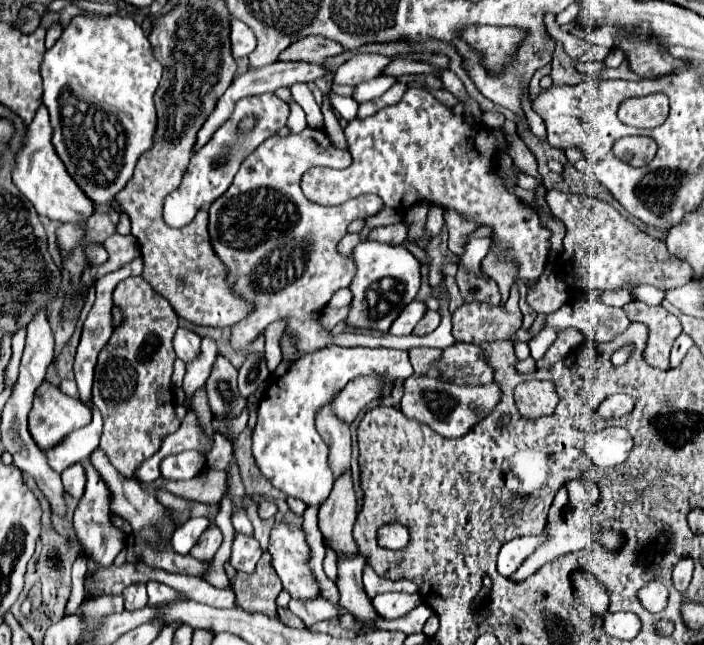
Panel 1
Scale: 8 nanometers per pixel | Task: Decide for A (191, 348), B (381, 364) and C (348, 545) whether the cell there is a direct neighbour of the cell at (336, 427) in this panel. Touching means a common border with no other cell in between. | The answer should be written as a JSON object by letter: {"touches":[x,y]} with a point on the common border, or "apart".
{"A":"apart","B":{"touches":[323,439]},"C":{"touches":[342,472]}}

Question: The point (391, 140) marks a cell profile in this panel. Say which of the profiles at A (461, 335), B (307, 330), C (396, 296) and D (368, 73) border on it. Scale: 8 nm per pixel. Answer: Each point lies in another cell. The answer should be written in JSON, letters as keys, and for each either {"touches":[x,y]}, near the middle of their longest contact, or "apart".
{"A":{"touches":[526,280]},"B":{"touches":[335,168]},"C":"apart","D":"apart"}

